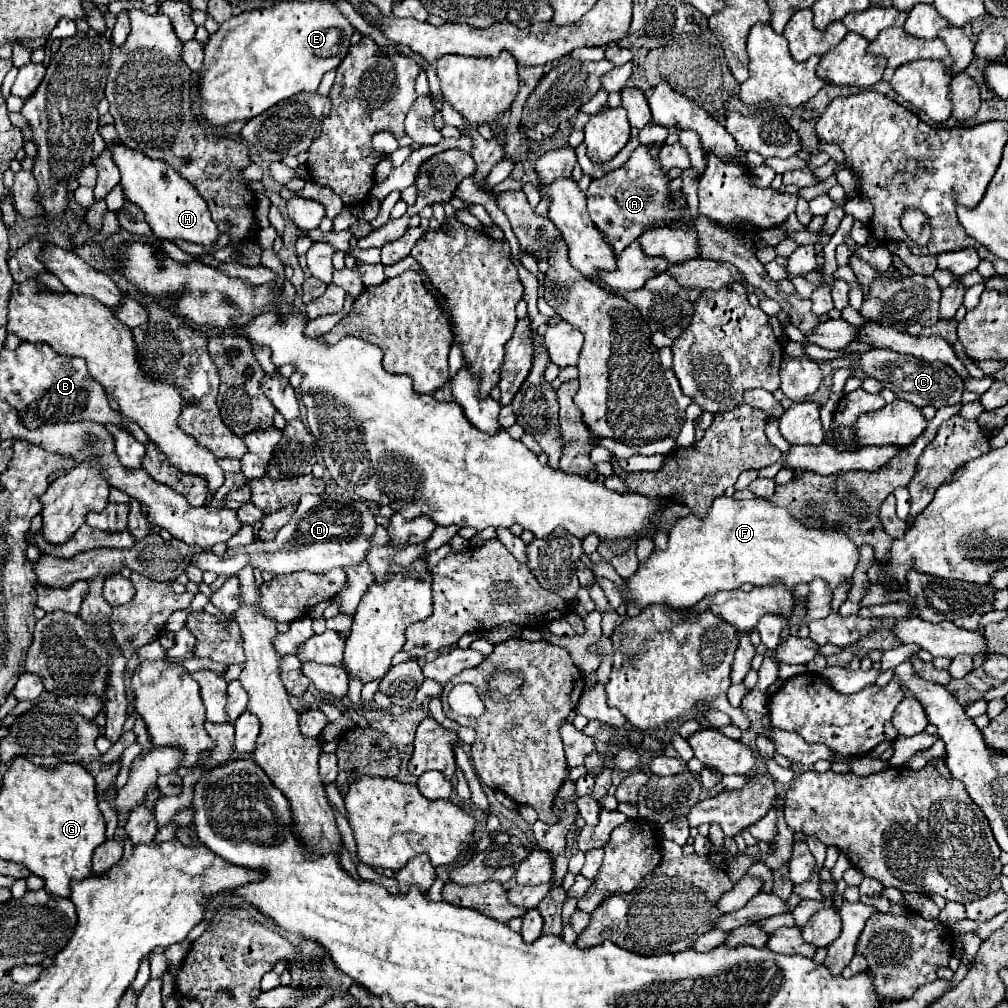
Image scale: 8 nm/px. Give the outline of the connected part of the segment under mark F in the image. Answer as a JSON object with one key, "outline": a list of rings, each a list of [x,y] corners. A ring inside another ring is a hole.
{"outline":[[[720,496],[714,500],[708,518],[680,518],[670,532],[668,548],[654,550],[650,560],[640,564],[626,584],[630,598],[640,606],[670,604],[672,608],[688,608],[706,594],[736,590],[744,582],[792,590],[796,584],[822,578],[830,590],[838,586],[852,590],[858,560],[858,546],[850,542],[844,530],[808,528],[796,522],[786,508],[772,506],[772,502],[762,498],[734,500]]]}

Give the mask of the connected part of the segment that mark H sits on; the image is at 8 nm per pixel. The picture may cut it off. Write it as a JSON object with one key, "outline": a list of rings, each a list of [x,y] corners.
{"outline":[[[112,144],[108,146],[112,150],[112,158],[116,166],[120,168],[124,196],[130,198],[134,204],[138,204],[144,214],[146,222],[150,224],[152,232],[162,240],[186,240],[204,246],[206,250],[216,248],[216,240],[220,236],[218,226],[210,218],[210,210],[204,202],[204,198],[186,182],[182,176],[176,174],[176,170],[162,162],[146,158],[146,154],[136,152],[124,144]]]}

